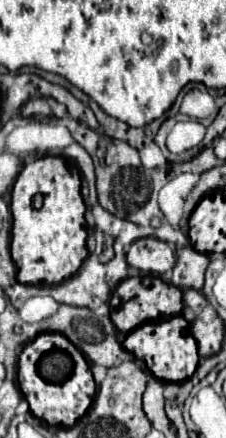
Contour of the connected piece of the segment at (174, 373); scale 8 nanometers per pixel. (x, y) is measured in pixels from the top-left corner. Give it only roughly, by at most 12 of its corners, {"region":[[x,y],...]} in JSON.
{"region":[[189,322],[131,330],[123,348],[163,382],[185,382],[199,360]]}

